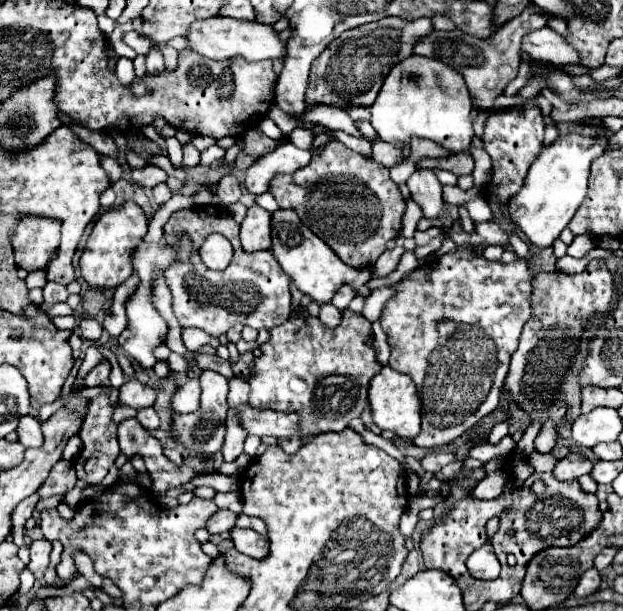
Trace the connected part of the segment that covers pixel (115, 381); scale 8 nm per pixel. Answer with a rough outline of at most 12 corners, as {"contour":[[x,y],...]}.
{"contour":[[104,347],[98,349],[111,364],[110,385],[125,383],[125,376],[115,354]]}

